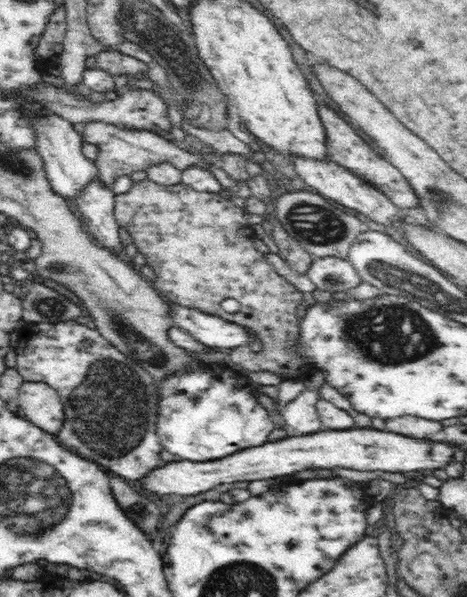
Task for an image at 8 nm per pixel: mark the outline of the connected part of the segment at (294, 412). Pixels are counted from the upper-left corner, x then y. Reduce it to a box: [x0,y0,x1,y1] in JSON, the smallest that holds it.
[279,389,325,435]

